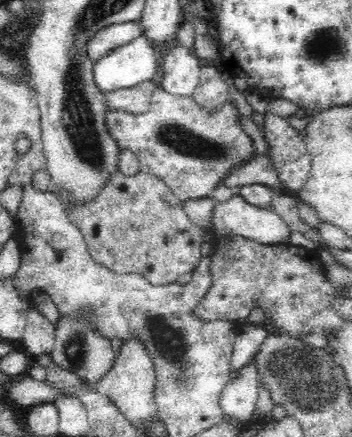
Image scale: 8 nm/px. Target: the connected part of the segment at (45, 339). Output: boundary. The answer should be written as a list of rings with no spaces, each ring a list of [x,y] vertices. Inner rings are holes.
[[[28,311],[26,313],[26,331],[22,335],[22,347],[34,357],[40,355],[52,355],[56,347],[56,329],[50,325],[50,321],[38,311]]]

